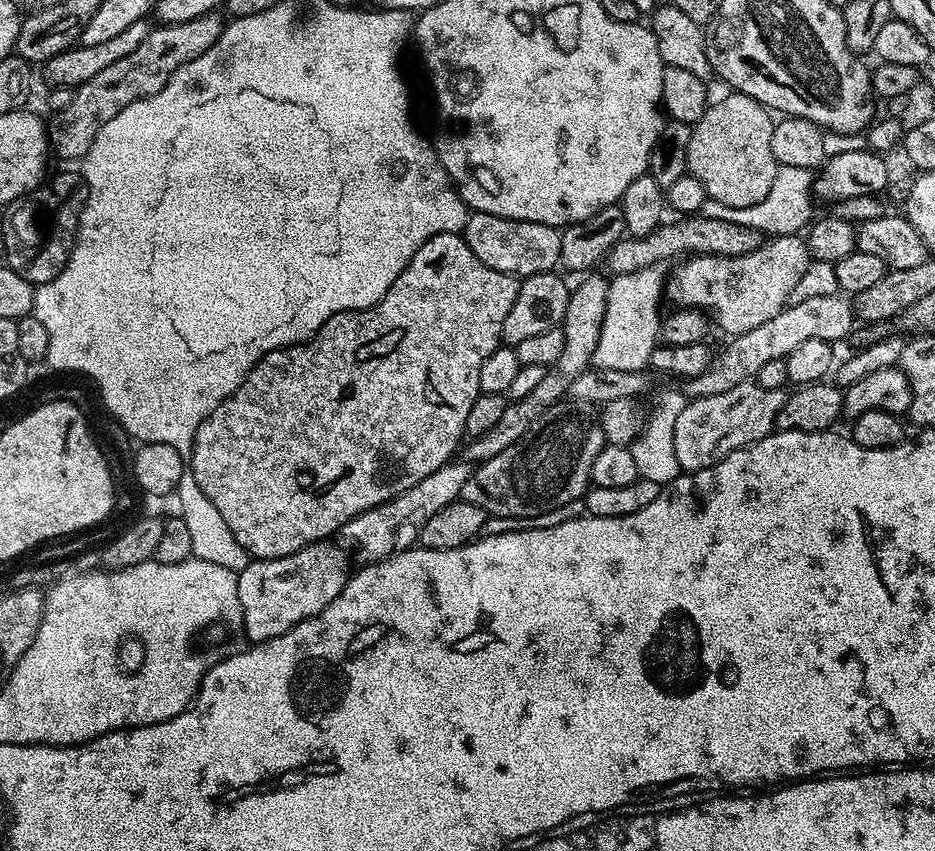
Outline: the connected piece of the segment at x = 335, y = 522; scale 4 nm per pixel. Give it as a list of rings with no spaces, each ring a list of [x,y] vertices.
[[[439,232],[434,238],[430,238],[425,242],[418,250],[418,254],[414,254],[414,258],[410,258],[406,270],[402,270],[402,274],[398,274],[398,278],[393,280],[390,290],[386,290],[386,294],[378,303],[364,308],[361,312],[336,312],[334,318],[330,318],[325,322],[317,330],[316,335],[305,339],[304,343],[290,344],[282,346],[273,352],[266,352],[262,359],[251,368],[250,374],[240,383],[238,390],[234,390],[225,400],[219,401],[216,407],[209,411],[206,422],[202,422],[202,426],[198,426],[198,430],[193,435],[190,449],[190,467],[193,470],[195,478],[197,478],[198,484],[202,488],[203,493],[206,494],[206,497],[210,498],[210,501],[213,502],[215,509],[222,514],[223,521],[226,522],[231,533],[234,534],[234,538],[238,540],[238,544],[244,547],[252,558],[257,560],[273,560],[274,558],[289,556],[300,548],[305,548],[307,544],[327,541],[329,538],[332,538],[335,532],[337,535],[344,525],[350,523],[359,512],[377,508],[379,504],[386,504],[393,496],[401,496],[403,492],[410,490],[410,486],[418,486],[418,482],[422,482],[422,478],[434,474],[434,470],[438,470],[444,464],[449,463],[455,457],[452,456],[455,452],[457,455],[458,449],[465,439],[466,433],[464,427],[466,426],[466,418],[470,414],[470,406],[474,406],[474,402],[482,394],[480,383],[478,382],[478,370],[482,370],[482,362],[486,358],[490,358],[490,354],[494,354],[496,348],[501,347],[506,314],[510,314],[510,306],[514,306],[514,298],[518,294],[519,289],[520,280],[517,277],[508,276],[506,273],[499,272],[498,270],[490,270],[490,266],[478,262],[478,258],[474,258],[474,250],[470,250],[470,246],[464,240],[463,235],[454,232]]]

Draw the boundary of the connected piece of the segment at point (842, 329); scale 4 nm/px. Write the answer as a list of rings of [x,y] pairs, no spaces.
[[[844,294],[809,298],[806,302],[789,304],[781,312],[774,314],[770,322],[762,322],[762,326],[754,326],[754,330],[746,330],[741,336],[731,337],[720,356],[718,352],[708,368],[702,370],[702,374],[683,381],[682,392],[688,400],[710,398],[710,394],[726,394],[726,390],[734,390],[734,386],[755,381],[766,362],[783,360],[801,342],[807,342],[809,338],[822,338],[829,342],[847,341],[857,324],[858,317],[853,301]]]

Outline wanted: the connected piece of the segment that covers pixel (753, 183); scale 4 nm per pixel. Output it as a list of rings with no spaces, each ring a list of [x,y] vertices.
[[[738,91],[728,95],[732,96],[709,103],[700,121],[692,125],[687,175],[702,184],[708,199],[745,208],[762,202],[774,186],[778,167],[774,150],[770,150],[774,120],[769,109],[754,98]]]

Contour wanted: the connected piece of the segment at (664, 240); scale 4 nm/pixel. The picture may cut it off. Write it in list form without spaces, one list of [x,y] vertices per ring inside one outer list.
[[[693,214],[687,218],[676,218],[676,221],[674,221],[673,224],[671,224],[671,222],[665,222],[661,224],[659,228],[654,229],[653,232],[646,234],[645,236],[634,236],[618,241],[618,243],[616,243],[614,247],[608,251],[606,257],[606,265],[608,264],[608,268],[610,270],[609,273],[611,273],[612,276],[621,276],[622,274],[637,272],[638,270],[642,270],[643,268],[653,267],[653,265],[655,265],[657,262],[664,262],[660,260],[668,260],[671,258],[671,256],[681,255],[680,257],[683,257],[685,254],[699,254],[701,256],[741,256],[742,254],[750,254],[754,250],[758,250],[760,248],[760,245],[763,244],[766,239],[765,233],[760,233],[756,228],[759,227],[753,226],[748,222],[741,222],[739,220],[719,220],[718,218],[714,218],[713,216],[705,216],[703,214]]]

